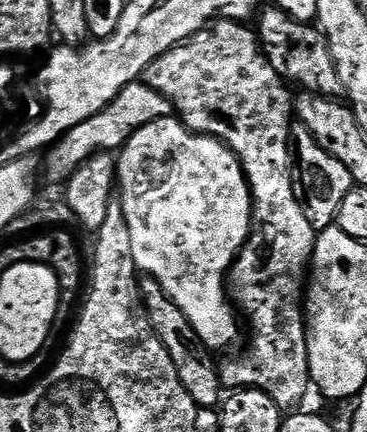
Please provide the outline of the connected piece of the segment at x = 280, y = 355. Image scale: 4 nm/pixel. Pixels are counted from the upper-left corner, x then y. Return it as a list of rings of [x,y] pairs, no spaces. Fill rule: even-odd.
[[[228,17],[218,18],[178,47],[173,47],[158,57],[146,69],[143,79],[150,87],[162,91],[172,100],[176,110],[182,111],[182,116],[198,115],[203,122],[210,123],[213,126],[212,132],[222,137],[243,160],[245,178],[248,179],[253,193],[256,227],[238,253],[237,260],[233,262],[231,295],[238,304],[245,303],[246,309],[253,311],[253,344],[246,355],[220,364],[221,385],[225,389],[258,387],[268,392],[282,409],[289,409],[292,408],[289,407],[292,403],[299,402],[311,391],[303,310],[303,280],[311,270],[319,231],[309,219],[309,212],[299,198],[299,187],[295,182],[295,147],[294,144],[293,147],[289,144],[289,130],[293,127],[293,119],[295,123],[294,96],[289,96],[282,72],[263,50],[258,36],[245,27],[248,26],[244,22]]]

